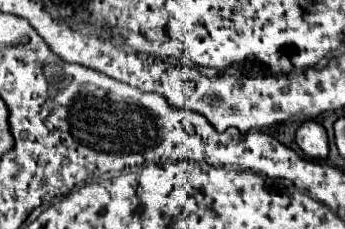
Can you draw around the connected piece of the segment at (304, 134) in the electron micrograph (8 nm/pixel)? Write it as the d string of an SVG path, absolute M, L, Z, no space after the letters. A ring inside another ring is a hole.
M304 121L296 131L298 147L312 159L326 159L328 135L326 129L316 121Z

